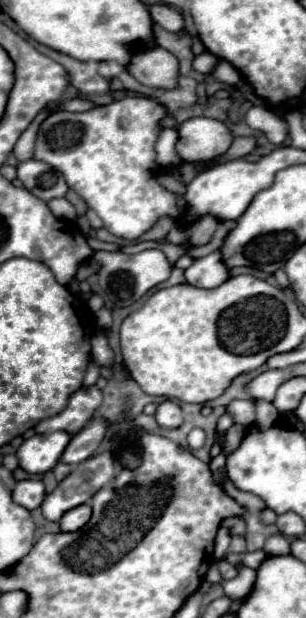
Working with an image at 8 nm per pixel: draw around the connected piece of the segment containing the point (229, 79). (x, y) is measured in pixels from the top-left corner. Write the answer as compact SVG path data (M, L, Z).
M218 61L214 71L210 73L210 77L224 85L236 85L240 81L240 73L228 61Z

